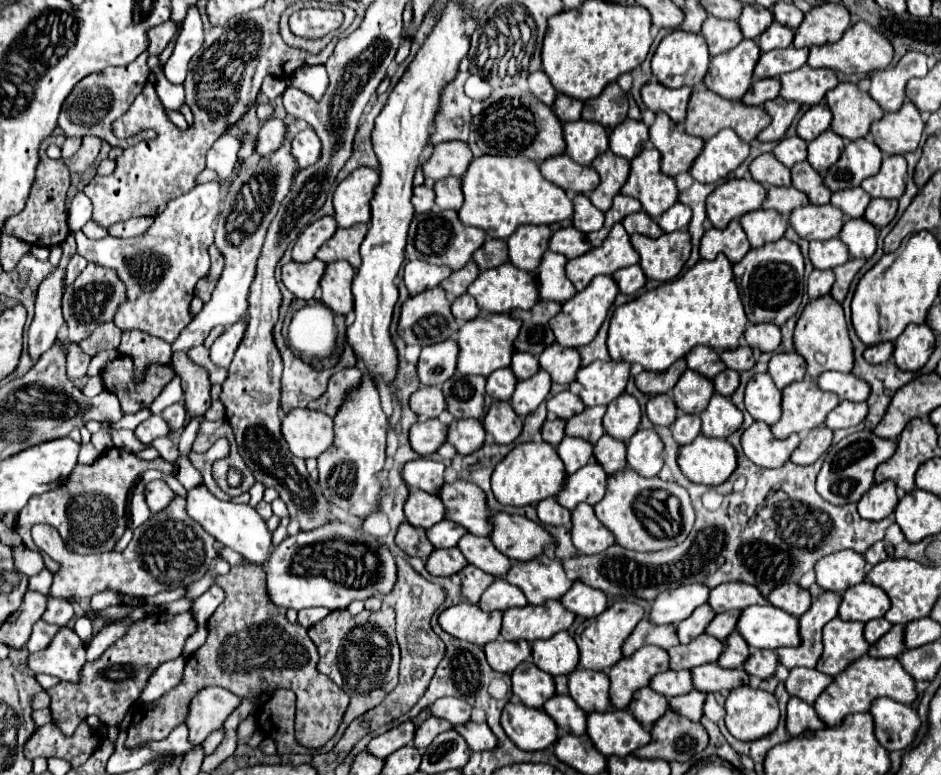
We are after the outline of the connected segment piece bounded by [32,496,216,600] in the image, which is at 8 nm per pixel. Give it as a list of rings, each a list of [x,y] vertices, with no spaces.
[[[174,496],[172,504],[168,508],[164,508],[162,512],[150,516],[142,526],[138,526],[134,530],[134,538],[130,540],[128,548],[118,554],[118,552],[108,552],[108,554],[88,554],[88,556],[80,556],[76,552],[68,552],[64,542],[60,540],[60,534],[56,532],[56,528],[48,526],[48,524],[36,524],[32,528],[32,538],[34,544],[38,546],[38,550],[44,550],[52,560],[56,560],[60,564],[60,570],[54,574],[54,584],[48,592],[48,596],[52,598],[92,598],[96,592],[104,590],[104,588],[112,588],[120,594],[132,594],[136,598],[142,596],[152,596],[158,594],[162,590],[174,590],[180,586],[190,586],[196,580],[200,580],[212,560],[216,558],[216,550],[214,550],[214,538],[196,522],[186,514],[186,500],[182,496]]]

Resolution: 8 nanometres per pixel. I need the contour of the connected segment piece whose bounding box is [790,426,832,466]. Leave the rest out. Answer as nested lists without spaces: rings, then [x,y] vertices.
[[[818,426],[800,442],[800,446],[792,452],[790,460],[802,466],[814,464],[830,448],[830,442],[832,442],[832,430],[826,426]]]

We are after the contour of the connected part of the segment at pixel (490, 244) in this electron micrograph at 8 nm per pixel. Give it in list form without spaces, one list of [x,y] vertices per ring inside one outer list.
[[[486,240],[476,252],[474,252],[474,262],[480,266],[480,270],[490,270],[496,268],[504,262],[508,262],[508,248],[504,240]]]

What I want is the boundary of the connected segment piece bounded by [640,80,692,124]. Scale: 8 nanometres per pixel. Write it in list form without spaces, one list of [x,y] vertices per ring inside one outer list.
[[[656,80],[646,84],[640,94],[642,102],[652,110],[652,112],[666,112],[676,124],[684,122],[686,118],[686,104],[692,88],[668,88]]]

